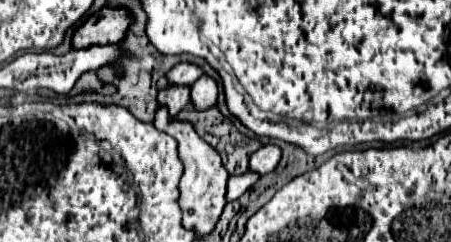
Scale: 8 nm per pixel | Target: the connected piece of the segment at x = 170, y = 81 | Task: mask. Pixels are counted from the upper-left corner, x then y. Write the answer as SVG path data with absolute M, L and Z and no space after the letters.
M179 63L167 73L167 85L193 85L201 77L201 69L193 63Z

